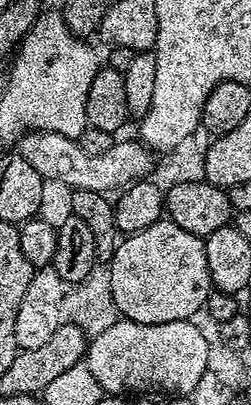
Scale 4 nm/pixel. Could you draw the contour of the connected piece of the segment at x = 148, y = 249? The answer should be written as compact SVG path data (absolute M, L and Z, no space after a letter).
M167 217L155 225L147 225L147 229L139 233L125 235L107 266L111 275L111 296L120 314L126 320L143 325L192 320L214 290L207 269L204 238L179 229L179 225Z

